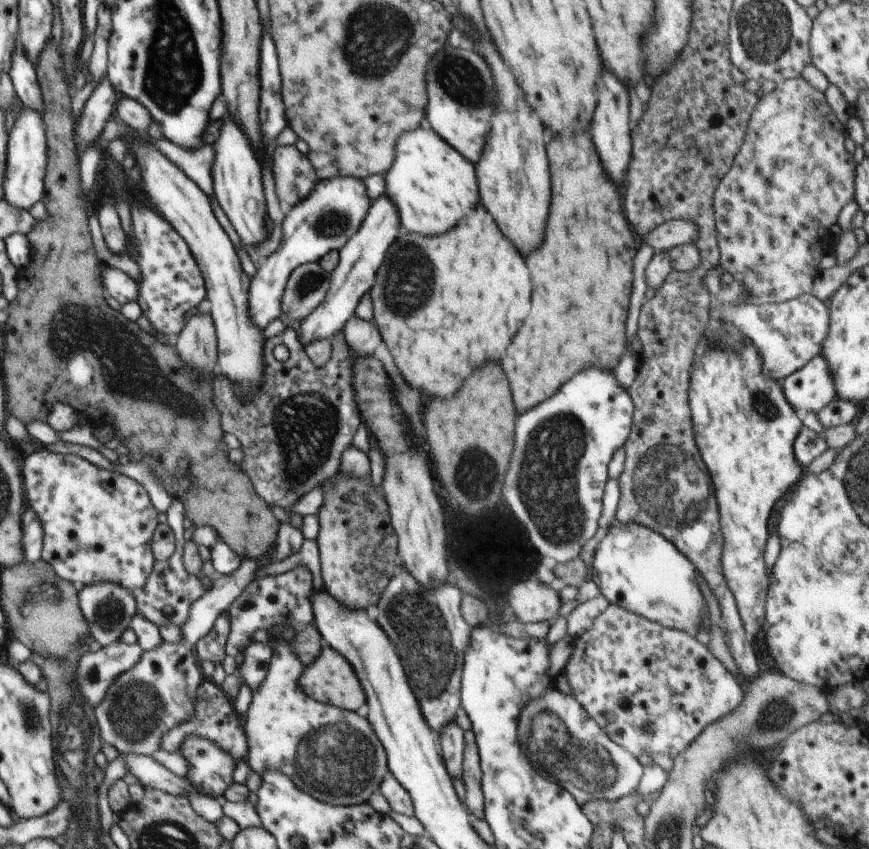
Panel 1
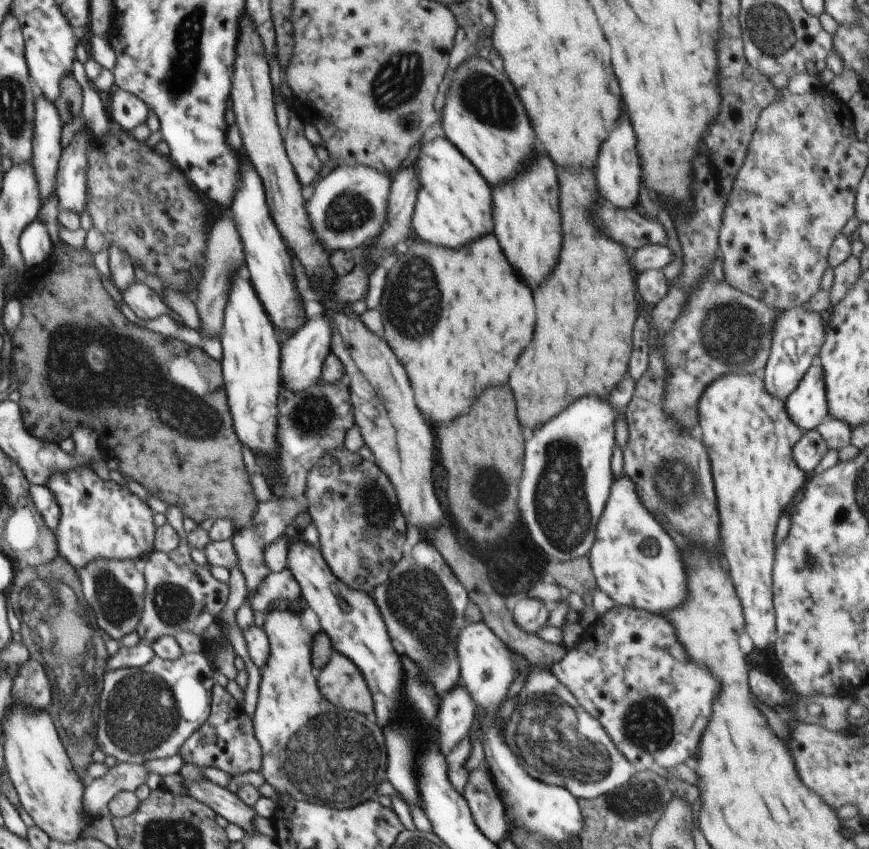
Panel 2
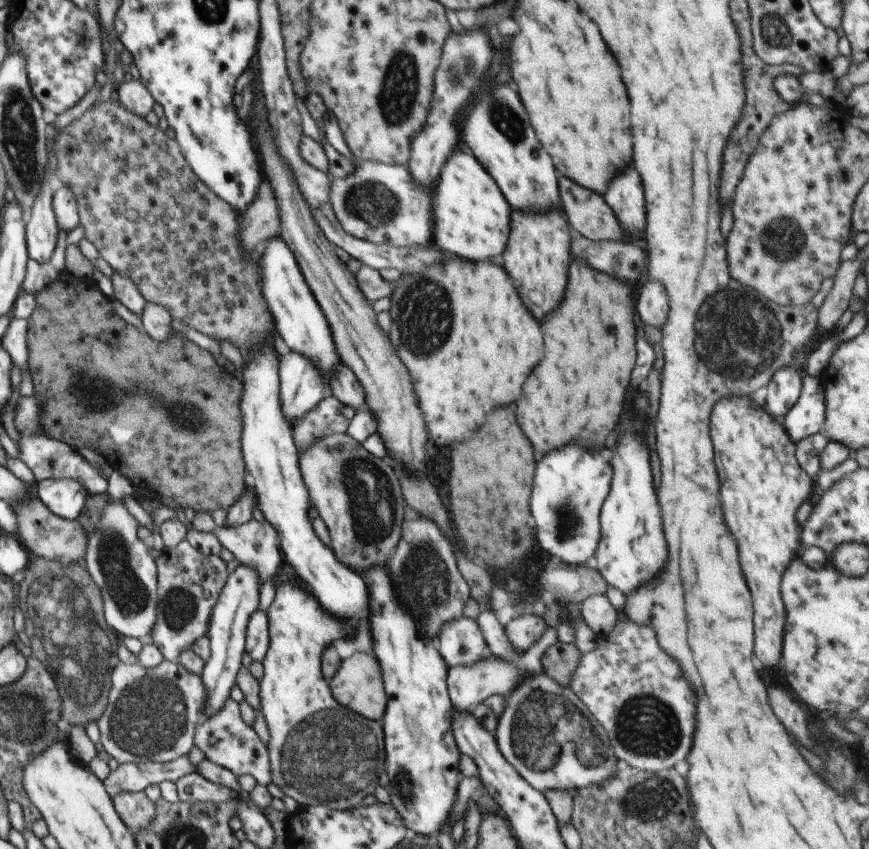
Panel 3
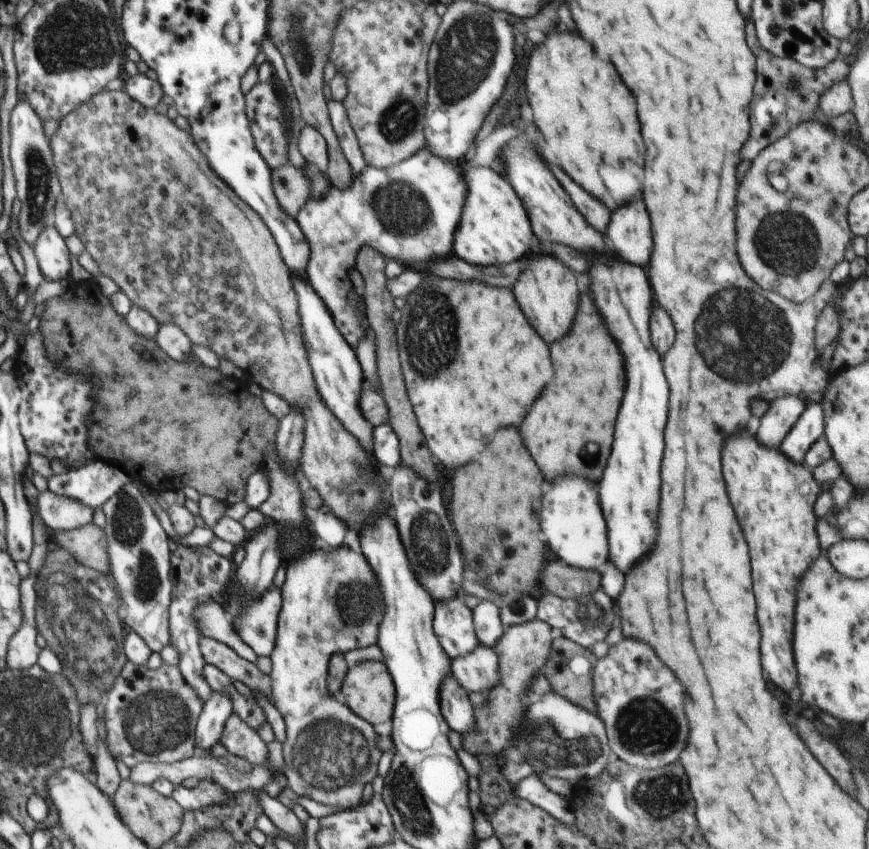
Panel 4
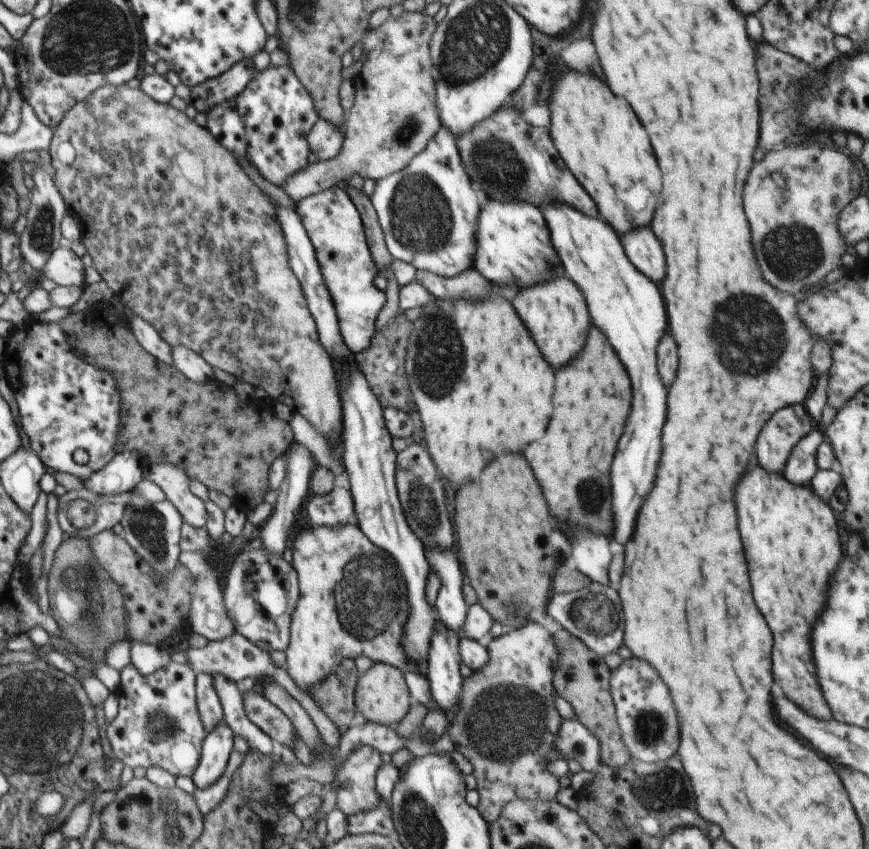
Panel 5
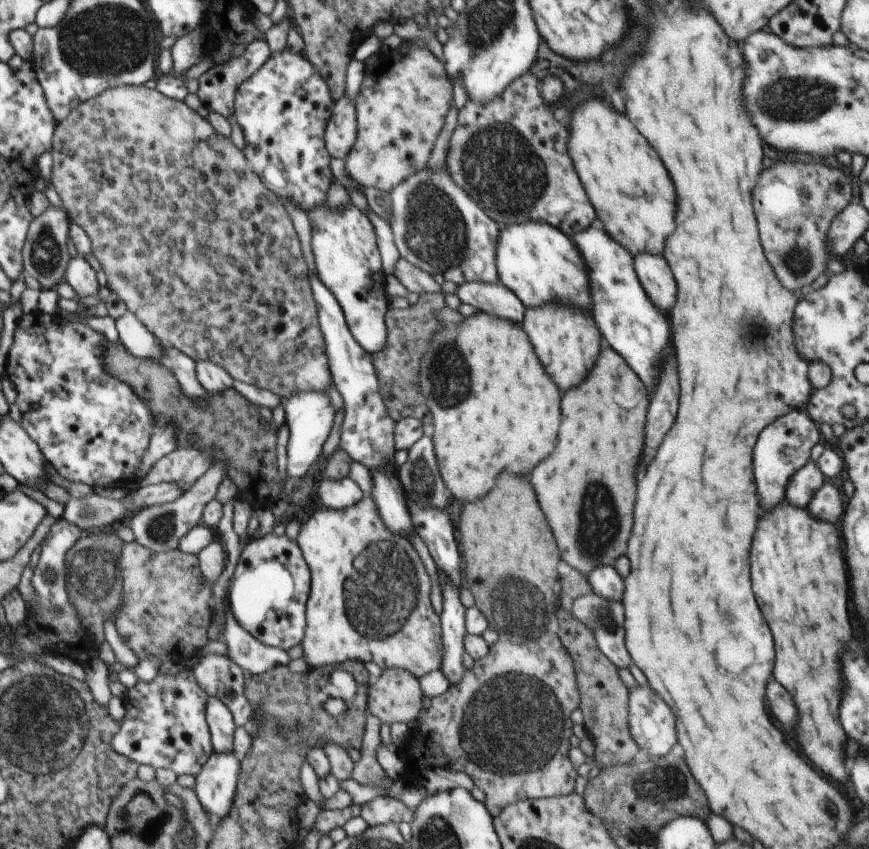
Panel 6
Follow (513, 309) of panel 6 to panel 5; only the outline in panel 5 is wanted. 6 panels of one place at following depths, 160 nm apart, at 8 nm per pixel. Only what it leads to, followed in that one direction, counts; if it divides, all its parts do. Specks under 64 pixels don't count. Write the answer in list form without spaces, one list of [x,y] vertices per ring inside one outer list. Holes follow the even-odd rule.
[[[476,269],[464,271],[455,277],[441,277],[430,271],[418,271],[417,280],[426,287],[434,296],[442,300],[464,299],[480,300],[490,297],[493,292],[493,284]]]

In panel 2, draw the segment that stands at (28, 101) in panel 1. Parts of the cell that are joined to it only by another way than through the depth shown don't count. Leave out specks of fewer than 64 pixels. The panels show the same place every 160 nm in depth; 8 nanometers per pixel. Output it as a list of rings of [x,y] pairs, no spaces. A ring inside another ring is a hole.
[[[37,93],[35,102],[33,157],[31,164],[37,178],[42,204],[55,195],[64,126],[54,103]]]

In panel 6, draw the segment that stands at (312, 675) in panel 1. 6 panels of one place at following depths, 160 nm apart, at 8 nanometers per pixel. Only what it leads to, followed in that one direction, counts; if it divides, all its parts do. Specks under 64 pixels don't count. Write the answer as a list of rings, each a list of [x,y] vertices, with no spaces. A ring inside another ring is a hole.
[[[388,669],[369,686],[367,710],[382,723],[413,724],[424,696],[420,681],[409,670]]]

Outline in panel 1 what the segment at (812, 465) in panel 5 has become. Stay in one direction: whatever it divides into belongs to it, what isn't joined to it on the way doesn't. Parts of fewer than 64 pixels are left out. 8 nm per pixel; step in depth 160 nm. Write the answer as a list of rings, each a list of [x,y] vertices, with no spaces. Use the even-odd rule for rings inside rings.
[[[822,354],[780,383],[784,396],[801,416],[822,410],[835,398],[834,381]]]

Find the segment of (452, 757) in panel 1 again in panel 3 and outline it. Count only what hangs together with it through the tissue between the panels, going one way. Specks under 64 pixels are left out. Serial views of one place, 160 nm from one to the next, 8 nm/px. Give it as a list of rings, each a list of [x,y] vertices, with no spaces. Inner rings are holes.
[[[547,628],[530,649],[520,654],[518,661],[507,661],[494,655],[484,657],[482,661],[476,661],[474,664],[466,666],[449,667],[447,670],[447,687],[449,698],[456,711],[470,713],[472,708],[486,700],[489,696],[500,695],[511,696],[513,689],[529,675],[537,675],[544,672],[541,658],[546,649],[557,641],[556,629]]]

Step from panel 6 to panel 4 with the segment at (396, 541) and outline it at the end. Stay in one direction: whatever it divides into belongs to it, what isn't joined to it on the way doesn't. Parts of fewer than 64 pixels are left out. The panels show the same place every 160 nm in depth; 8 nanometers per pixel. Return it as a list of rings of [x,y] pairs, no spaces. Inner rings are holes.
[[[312,546],[308,554],[286,566],[286,580],[281,587],[282,607],[278,614],[276,641],[270,654],[272,672],[271,703],[286,724],[286,740],[282,745],[284,773],[287,787],[294,794],[306,797],[327,806],[344,809],[358,807],[362,793],[378,773],[379,760],[383,751],[378,748],[378,734],[374,726],[359,718],[345,704],[328,691],[327,677],[330,658],[337,653],[346,653],[376,644],[378,626],[384,612],[384,598],[376,590],[376,578],[368,560],[362,552],[354,552],[350,546],[338,546],[334,552],[324,552]]]

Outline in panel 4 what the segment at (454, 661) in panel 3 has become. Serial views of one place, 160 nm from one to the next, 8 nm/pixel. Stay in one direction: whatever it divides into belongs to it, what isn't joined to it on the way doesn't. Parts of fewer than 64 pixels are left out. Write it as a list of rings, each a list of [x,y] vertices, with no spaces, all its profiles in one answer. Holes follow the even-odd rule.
[[[464,598],[435,604],[433,630],[451,660],[466,656],[480,646],[473,612],[466,606]]]

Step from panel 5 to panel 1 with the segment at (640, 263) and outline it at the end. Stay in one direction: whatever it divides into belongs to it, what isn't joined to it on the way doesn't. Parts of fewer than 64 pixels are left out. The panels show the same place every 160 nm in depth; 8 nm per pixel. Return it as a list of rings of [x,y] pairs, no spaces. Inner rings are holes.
[[[610,72],[602,74],[602,82],[598,86],[598,106],[596,106],[594,120],[592,120],[592,142],[596,146],[596,152],[600,154],[604,174],[608,174],[608,178],[614,184],[620,184],[632,160],[632,140],[630,140],[630,122],[628,122],[628,90]]]

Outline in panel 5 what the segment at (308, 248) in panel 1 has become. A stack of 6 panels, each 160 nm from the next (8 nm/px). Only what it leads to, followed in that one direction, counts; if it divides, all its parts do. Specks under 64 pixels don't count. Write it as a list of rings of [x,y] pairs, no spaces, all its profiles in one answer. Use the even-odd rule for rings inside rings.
[[[442,127],[428,142],[426,148],[414,157],[401,171],[376,181],[376,190],[370,198],[384,231],[387,249],[394,260],[410,263],[418,271],[430,271],[441,277],[455,277],[474,269],[477,249],[477,218],[480,202],[472,189],[470,177],[464,170],[457,140],[448,129]],[[338,185],[327,188],[315,195],[307,196],[296,204],[295,210],[306,229],[308,238],[313,244],[315,255],[330,296],[332,297],[342,336],[353,354],[366,350],[377,330],[376,319],[379,310],[386,304],[386,297],[374,285],[374,278],[379,275],[372,253],[367,245],[365,228],[358,209],[354,206],[349,194]]]

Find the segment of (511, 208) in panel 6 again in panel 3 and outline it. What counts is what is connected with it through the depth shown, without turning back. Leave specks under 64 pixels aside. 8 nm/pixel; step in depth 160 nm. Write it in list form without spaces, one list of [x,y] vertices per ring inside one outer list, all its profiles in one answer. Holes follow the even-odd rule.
[[[560,178],[560,198],[574,230],[590,240],[622,240],[624,230],[603,196],[590,192],[570,178]]]

